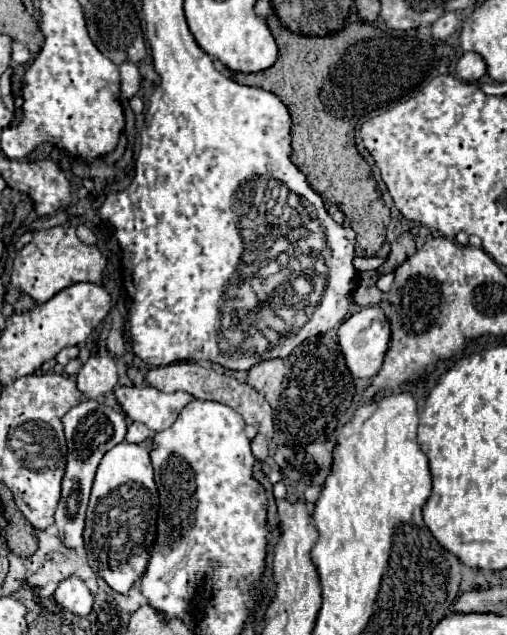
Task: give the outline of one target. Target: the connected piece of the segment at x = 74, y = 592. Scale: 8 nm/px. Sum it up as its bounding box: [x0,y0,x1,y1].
[54,576,92,616]

